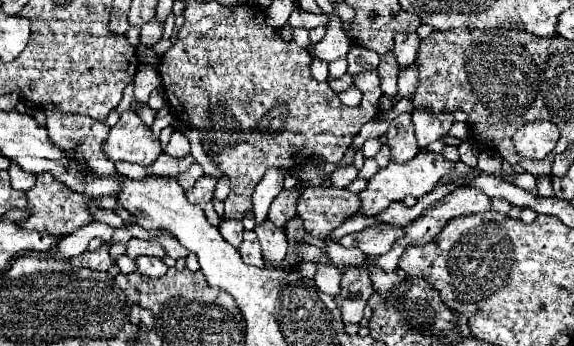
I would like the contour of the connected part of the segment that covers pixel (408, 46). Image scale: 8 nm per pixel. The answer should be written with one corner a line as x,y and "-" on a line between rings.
399,33
395,39
395,57
401,67
415,63
417,53
419,53
419,35
417,33

